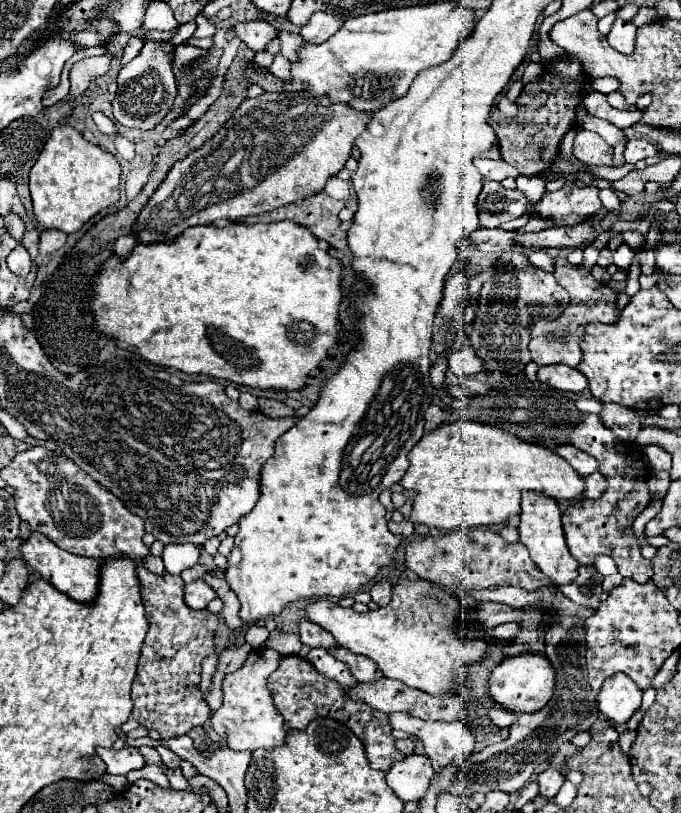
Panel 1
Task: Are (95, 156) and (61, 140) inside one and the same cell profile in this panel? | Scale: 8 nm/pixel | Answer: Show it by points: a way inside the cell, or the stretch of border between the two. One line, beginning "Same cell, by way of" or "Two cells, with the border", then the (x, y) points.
Same cell, by way of (76, 153)

